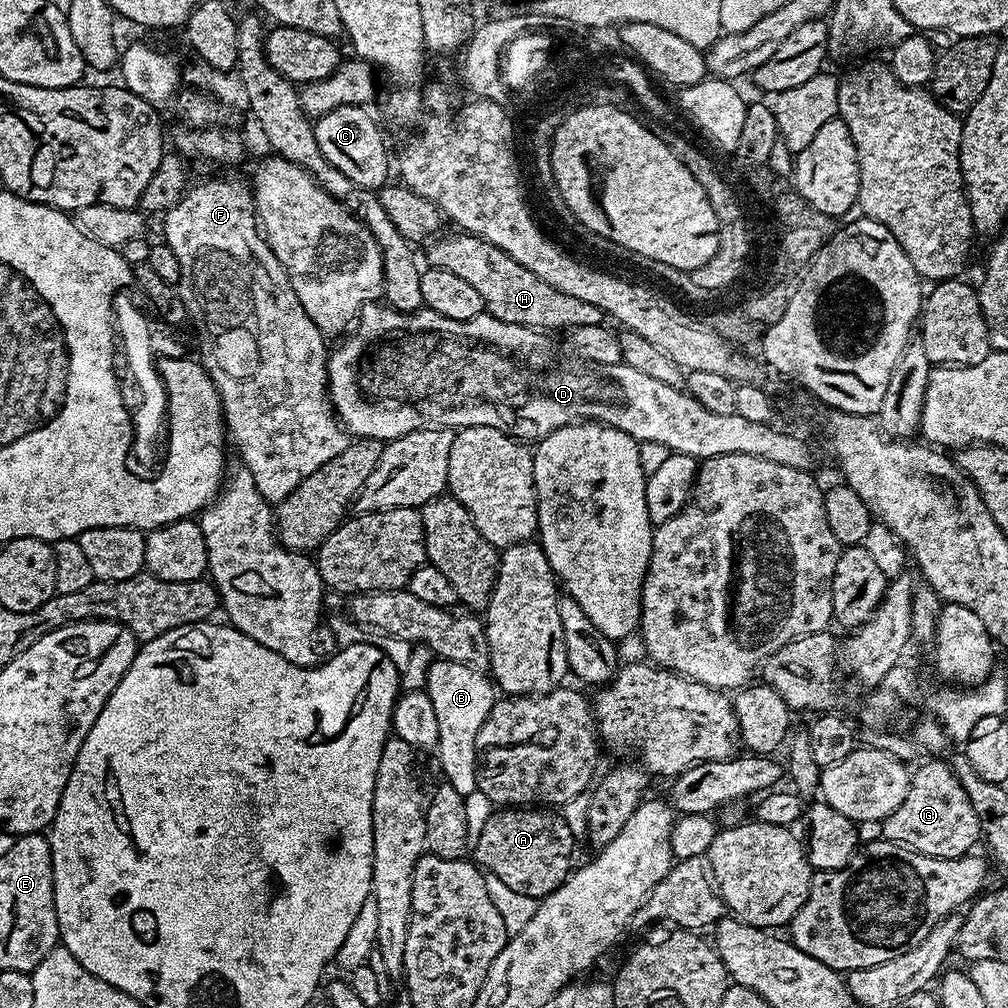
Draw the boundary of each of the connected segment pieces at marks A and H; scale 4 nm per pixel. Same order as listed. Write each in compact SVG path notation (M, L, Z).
M504 806L493 811L486 826L482 826L482 834L475 836L474 848L475 844L475 863L485 873L493 872L510 891L517 892L520 896L543 898L558 890L558 886L562 886L562 882L566 882L572 875L572 855L576 852L578 837L572 833L566 818L559 811L544 806Z
M452 230L449 236L444 235L437 235L427 245L427 267L450 270L450 274L463 278L468 285L474 286L474 290L482 294L487 315L507 324L525 324L527 328L537 330L573 330L605 323L605 314L598 310L598 306L590 306L590 302L582 302L582 298L574 298L571 294L562 294L562 290L554 290L550 282L542 282L538 274L530 274L526 266L522 266L514 258L510 258L510 254L486 242L481 236L473 236L471 232L463 230Z

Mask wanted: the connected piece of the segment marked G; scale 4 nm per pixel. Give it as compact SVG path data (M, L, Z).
M947 759L928 760L917 772L911 773L906 798L883 820L883 839L904 844L927 856L939 860L957 860L973 851L976 840L981 839L978 817Z

